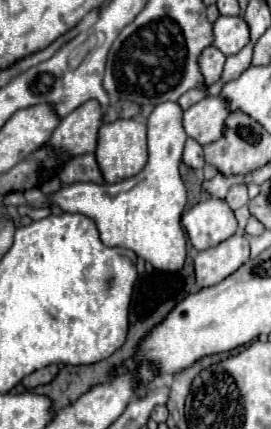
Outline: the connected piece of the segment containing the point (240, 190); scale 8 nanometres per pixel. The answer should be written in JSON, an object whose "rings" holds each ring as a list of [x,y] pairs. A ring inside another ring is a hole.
{"rings":[[[236,185],[236,187],[232,187],[230,191],[228,191],[228,195],[226,195],[226,201],[228,201],[228,205],[236,211],[238,207],[242,207],[242,205],[246,205],[248,203],[248,187],[246,185]]]}

